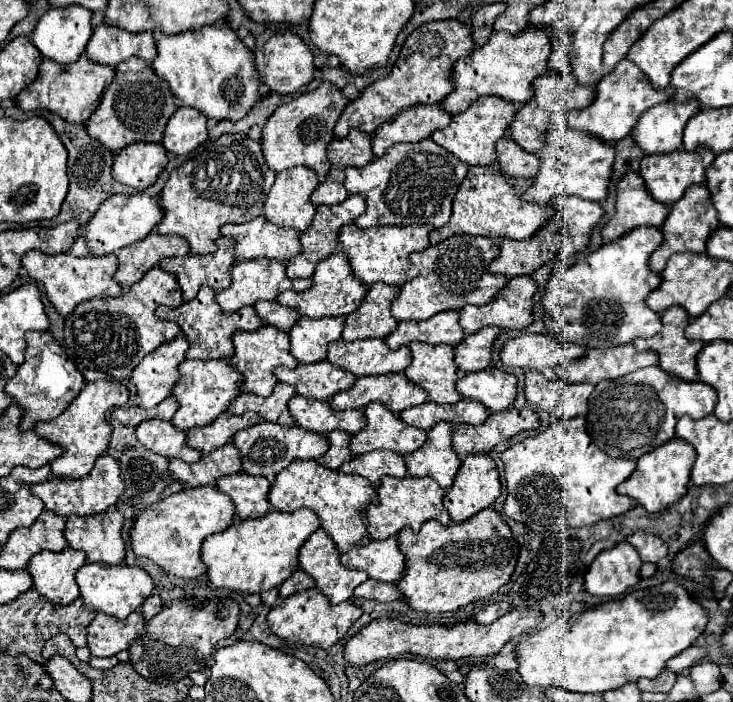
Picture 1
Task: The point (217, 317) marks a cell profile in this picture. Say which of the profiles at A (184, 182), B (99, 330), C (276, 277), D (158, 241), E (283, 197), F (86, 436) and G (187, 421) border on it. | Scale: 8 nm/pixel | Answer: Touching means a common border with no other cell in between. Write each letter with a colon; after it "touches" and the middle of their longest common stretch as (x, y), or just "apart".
A: apart
B: touches (168, 320)
C: touches (228, 312)
D: apart
E: apart
F: apart
G: touches (206, 359)

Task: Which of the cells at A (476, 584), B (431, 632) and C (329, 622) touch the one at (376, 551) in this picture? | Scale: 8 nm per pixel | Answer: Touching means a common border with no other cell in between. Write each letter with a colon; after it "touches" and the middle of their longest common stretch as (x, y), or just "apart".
A: touches (403, 557)
B: apart
C: apart

